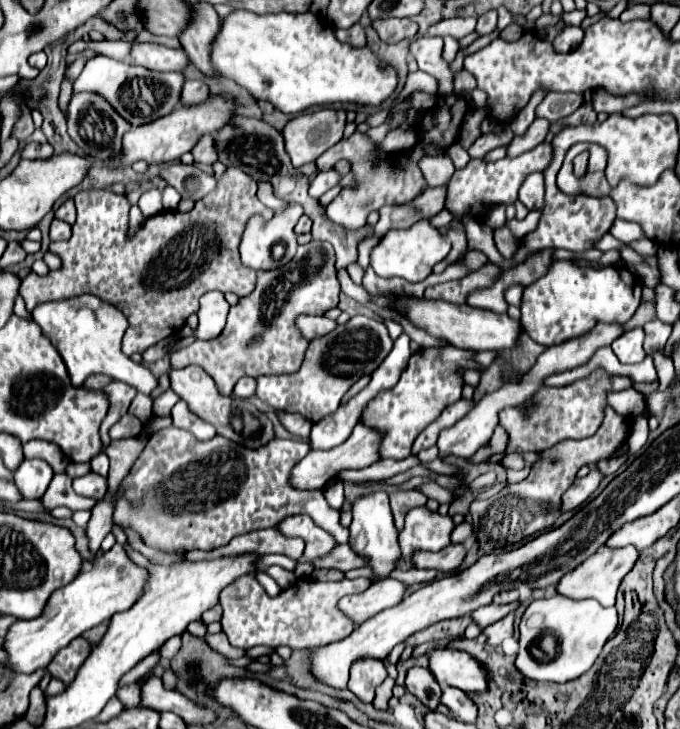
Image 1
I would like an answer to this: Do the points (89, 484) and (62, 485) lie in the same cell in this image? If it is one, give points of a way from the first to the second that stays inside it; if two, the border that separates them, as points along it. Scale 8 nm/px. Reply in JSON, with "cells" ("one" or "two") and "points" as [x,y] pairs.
{"cells":"two","points":[[73,478],[72,487],[75,493],[81,495],[82,497],[95,499],[98,502]]}

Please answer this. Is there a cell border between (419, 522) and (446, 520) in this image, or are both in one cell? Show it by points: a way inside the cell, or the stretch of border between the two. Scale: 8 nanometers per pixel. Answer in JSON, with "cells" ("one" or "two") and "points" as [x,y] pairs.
{"cells":"one","points":[[433,521]]}

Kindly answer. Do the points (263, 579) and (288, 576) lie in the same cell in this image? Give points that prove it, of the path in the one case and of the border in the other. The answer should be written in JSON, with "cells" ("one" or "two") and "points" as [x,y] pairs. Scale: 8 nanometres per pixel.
{"cells":"two","points":[[265,571],[267,575],[270,575],[278,583],[279,587],[281,587],[281,589],[283,590]]}

